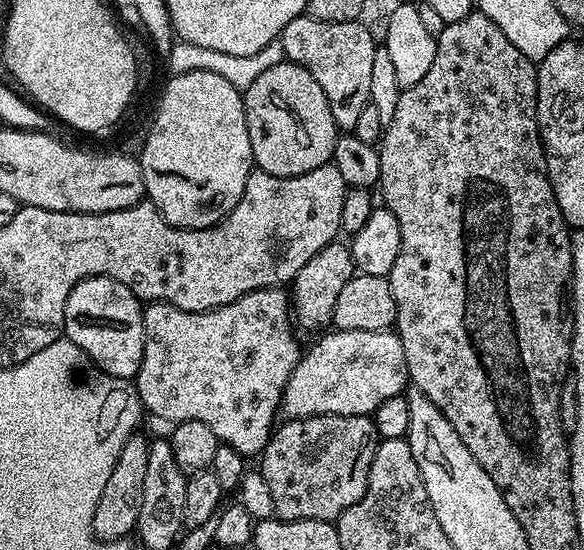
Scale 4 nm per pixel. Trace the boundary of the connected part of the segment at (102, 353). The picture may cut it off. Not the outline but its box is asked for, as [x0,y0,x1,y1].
[62,276,144,381]

